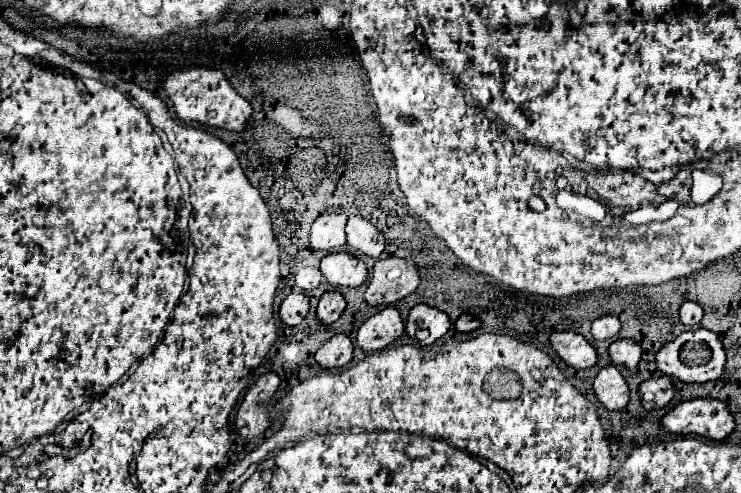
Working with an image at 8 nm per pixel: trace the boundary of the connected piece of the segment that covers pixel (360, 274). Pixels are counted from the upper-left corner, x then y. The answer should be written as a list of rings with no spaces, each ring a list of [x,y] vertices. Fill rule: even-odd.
[[[329,253],[321,259],[321,273],[331,285],[359,287],[367,279],[367,265],[351,253]]]

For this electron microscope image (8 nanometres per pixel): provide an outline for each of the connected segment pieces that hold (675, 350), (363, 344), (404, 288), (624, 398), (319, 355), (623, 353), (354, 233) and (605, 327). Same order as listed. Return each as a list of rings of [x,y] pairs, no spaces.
[[[709,329],[685,331],[679,337],[675,337],[671,343],[667,343],[657,353],[657,365],[669,377],[681,379],[685,383],[705,383],[705,381],[719,379],[723,375],[723,369],[725,369],[725,349],[721,345],[719,335],[709,331]]]
[[[383,307],[379,313],[369,317],[359,333],[357,333],[357,345],[363,351],[377,351],[391,345],[395,339],[399,339],[405,331],[405,325],[399,317],[399,311],[395,307]]]
[[[387,257],[379,259],[373,267],[371,283],[365,291],[369,305],[395,305],[419,285],[419,271],[411,259]]]
[[[615,365],[603,367],[595,379],[595,395],[607,409],[623,409],[629,403],[629,385]]]
[[[335,335],[315,353],[315,361],[325,369],[345,367],[353,359],[353,343],[347,335]]]
[[[617,339],[611,343],[609,347],[609,353],[611,353],[611,359],[617,367],[621,369],[635,369],[637,363],[641,361],[641,347],[637,341],[633,339]]]
[[[351,215],[347,221],[347,245],[377,259],[385,249],[385,237],[361,215]]]
[[[605,315],[605,317],[599,317],[593,321],[591,325],[591,333],[595,339],[615,339],[619,335],[619,329],[621,329],[621,323],[617,317],[613,315]]]

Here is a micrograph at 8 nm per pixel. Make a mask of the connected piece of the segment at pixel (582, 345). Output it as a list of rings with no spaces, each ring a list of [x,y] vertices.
[[[553,333],[551,345],[573,369],[589,369],[597,363],[597,351],[579,333]]]

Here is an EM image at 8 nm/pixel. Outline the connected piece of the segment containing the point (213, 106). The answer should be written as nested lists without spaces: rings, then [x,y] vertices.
[[[193,67],[193,69],[169,71],[163,81],[163,87],[167,95],[171,97],[171,101],[175,103],[175,111],[179,119],[187,123],[197,121],[207,127],[219,127],[219,129],[227,129],[233,133],[243,133],[253,115],[251,103],[231,87],[227,77],[219,69]]]

